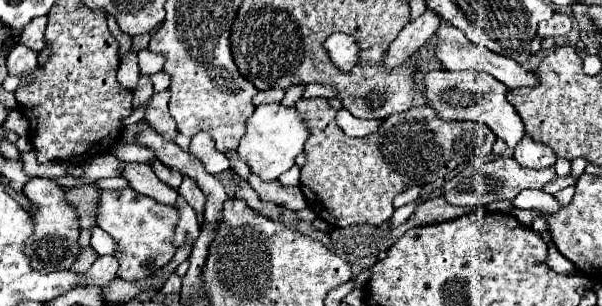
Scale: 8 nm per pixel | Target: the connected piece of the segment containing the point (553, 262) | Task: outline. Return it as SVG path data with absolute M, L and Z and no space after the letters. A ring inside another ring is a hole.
M554 244L548 246L547 264L551 269L560 274L577 273L575 265L561 255Z

